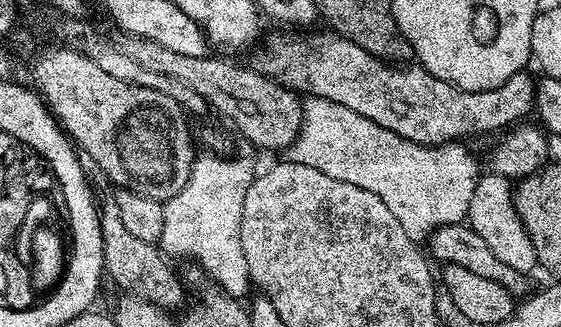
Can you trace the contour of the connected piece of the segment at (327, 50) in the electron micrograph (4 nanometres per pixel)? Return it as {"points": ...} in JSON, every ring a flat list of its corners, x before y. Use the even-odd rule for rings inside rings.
{"points":[[279,31,283,33,271,33,262,42,263,50,259,53,257,68,260,73,272,77,286,89,295,90,299,95,323,97,333,103,344,104,359,115,371,119,380,127,388,128,396,132,406,140,415,144,435,146,447,142,458,142,463,137,471,137,474,133,493,133,506,130,514,126,528,112,532,112,535,104,536,82,530,77,530,72,515,73,505,83,501,83,492,89,485,91,465,91,456,85,450,85,445,79,437,79,427,69,418,63,407,63,402,67,396,67,388,63,382,57,375,57,369,51,357,47,349,39,345,39,340,33,326,31,311,37,308,41,295,41,294,32]]}

